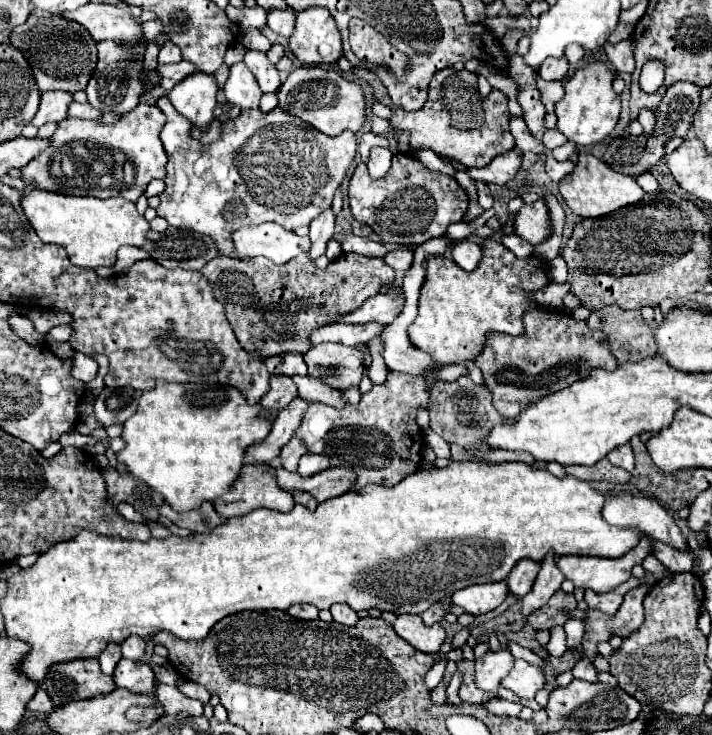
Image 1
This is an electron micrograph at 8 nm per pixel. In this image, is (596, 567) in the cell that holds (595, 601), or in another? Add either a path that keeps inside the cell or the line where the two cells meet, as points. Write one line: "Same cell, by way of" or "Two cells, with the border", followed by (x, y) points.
Two cells, with the border (586, 590), (592, 590), (599, 594), (607, 593), (614, 590), (614, 587), (628, 581), (631, 576)

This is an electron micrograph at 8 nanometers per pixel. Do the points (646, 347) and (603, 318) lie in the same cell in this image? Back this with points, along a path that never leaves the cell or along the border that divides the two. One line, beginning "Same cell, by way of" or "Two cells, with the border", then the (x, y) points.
Same cell, by way of (625, 330)

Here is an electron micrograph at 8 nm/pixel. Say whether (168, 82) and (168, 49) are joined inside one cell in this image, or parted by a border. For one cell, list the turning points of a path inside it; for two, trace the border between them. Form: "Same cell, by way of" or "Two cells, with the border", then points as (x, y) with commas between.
Two cells, with the border (159, 64), (174, 64), (180, 63), (180, 61), (183, 60)

